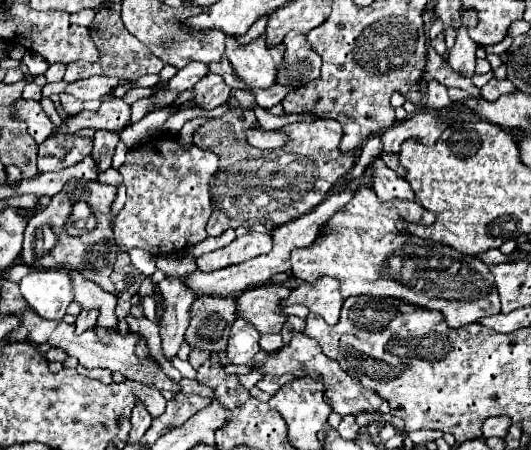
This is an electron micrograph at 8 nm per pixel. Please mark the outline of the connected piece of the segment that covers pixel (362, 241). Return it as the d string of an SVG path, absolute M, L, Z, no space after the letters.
M360 185L354 191L352 201L344 209L334 213L334 217L320 229L320 235L314 241L314 245L310 245L308 249L294 249L294 253L290 257L292 275L302 279L302 281L308 281L308 283L314 283L322 275L334 277L334 279L338 279L338 283L342 287L344 299L350 295L398 297L398 299L416 303L416 305L426 307L426 309L436 309L436 311L444 313L446 323L454 329L464 327L468 323L474 323L482 317L500 313L500 299L498 299L498 291L494 285L494 277L482 261L468 257L468 255L462 255L462 253L458 253L450 247L444 247L440 243L418 239L414 235L402 237L400 231L396 229L398 219L414 221L414 223L422 221L422 225L430 225L434 221L434 213L422 209L422 205L418 205L416 201L380 203L376 193L370 187Z

